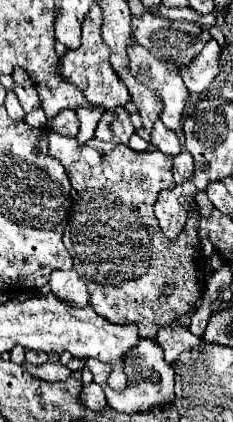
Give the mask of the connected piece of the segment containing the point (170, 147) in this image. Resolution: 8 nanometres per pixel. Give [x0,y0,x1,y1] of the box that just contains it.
[152,119,180,155]

